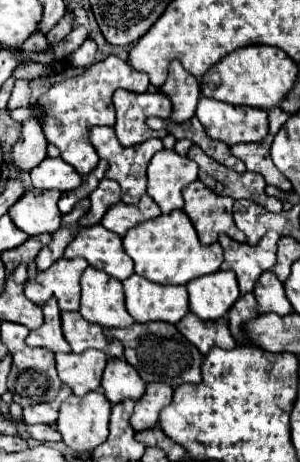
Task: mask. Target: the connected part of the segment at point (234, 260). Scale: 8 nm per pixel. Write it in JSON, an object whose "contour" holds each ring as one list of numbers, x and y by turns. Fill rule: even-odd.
{"contour":[[268,231,258,245,238,243,228,235,220,233,218,243,224,249,222,269,230,269,236,273,240,283,240,293,250,293,260,279,260,275,274,267,276,263,276,241,280,235,276,231]]}

